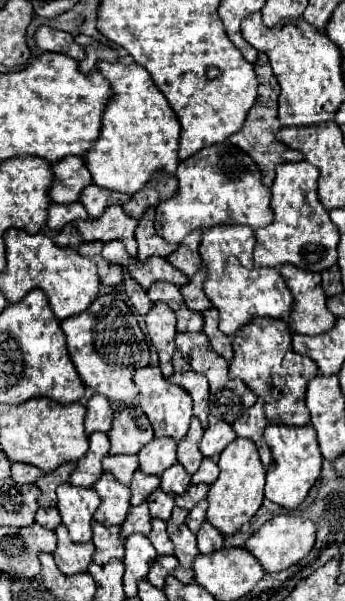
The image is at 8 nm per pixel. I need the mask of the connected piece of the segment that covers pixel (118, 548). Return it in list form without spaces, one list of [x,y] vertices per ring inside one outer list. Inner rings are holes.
[[[92,522],[94,530],[94,562],[96,564],[106,564],[110,560],[122,560],[124,558],[124,540],[120,538],[120,528],[118,526],[100,526],[98,522]]]

